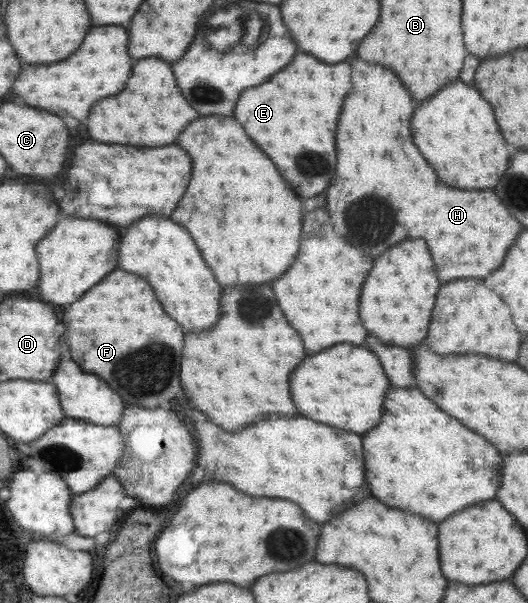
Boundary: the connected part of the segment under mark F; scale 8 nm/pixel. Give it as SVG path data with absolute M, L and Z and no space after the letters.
M116 271L112 277L106 277L92 289L92 293L86 293L76 305L70 305L70 309L64 311L62 321L66 325L66 341L70 345L72 357L84 365L84 343L86 343L86 369L88 373L100 373L116 393L124 393L124 401L128 401L128 407L168 407L178 399L184 399L184 391L180 387L180 359L182 359L182 345L184 345L184 331L182 327L166 315L160 301L154 297L152 287L138 275Z

